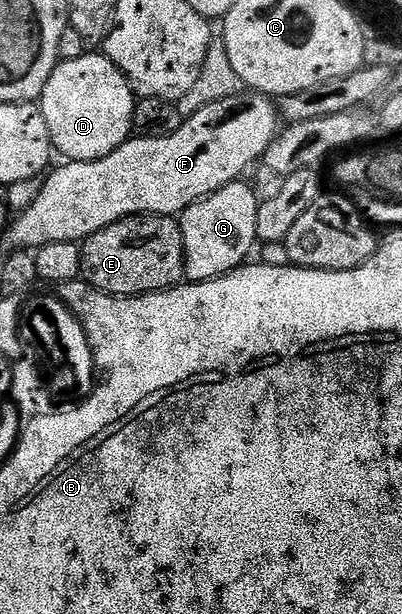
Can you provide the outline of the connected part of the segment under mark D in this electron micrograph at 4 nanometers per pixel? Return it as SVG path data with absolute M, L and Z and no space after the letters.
M87 52L58 63L49 70L49 79L40 87L39 99L54 151L66 154L64 157L74 162L94 162L111 156L134 133L135 91L128 78L101 52Z

